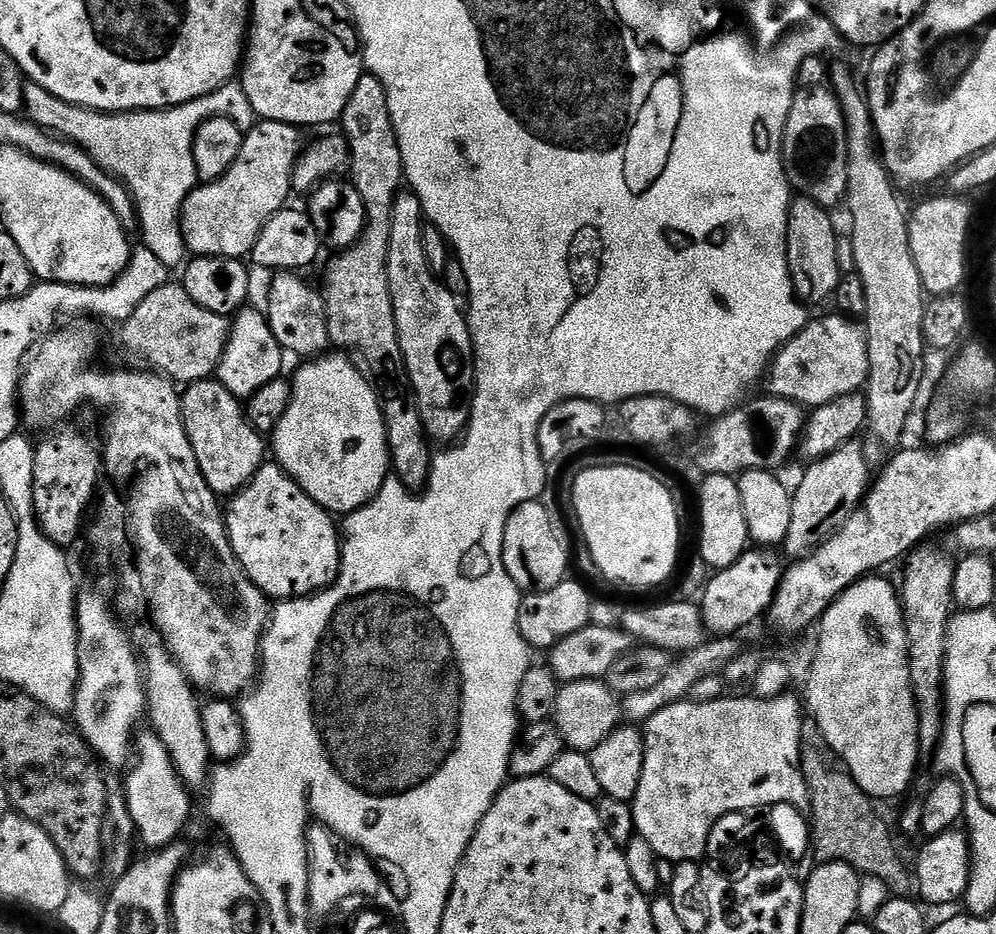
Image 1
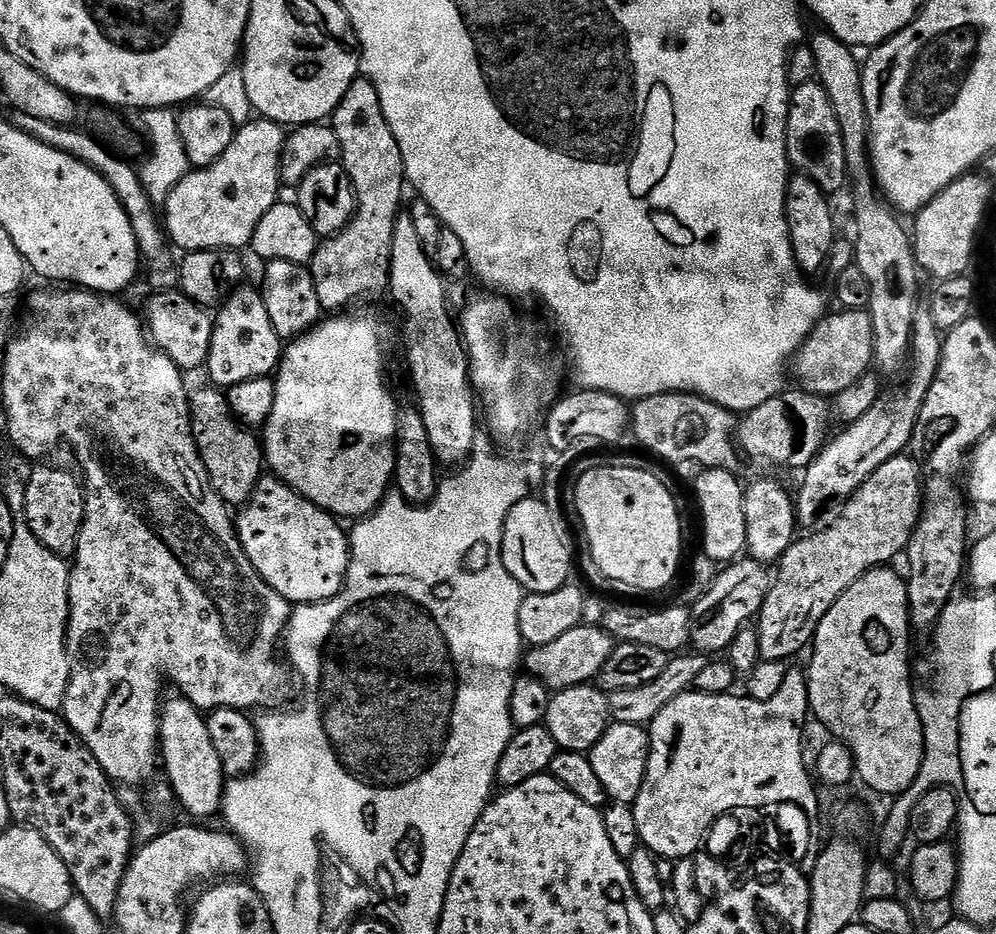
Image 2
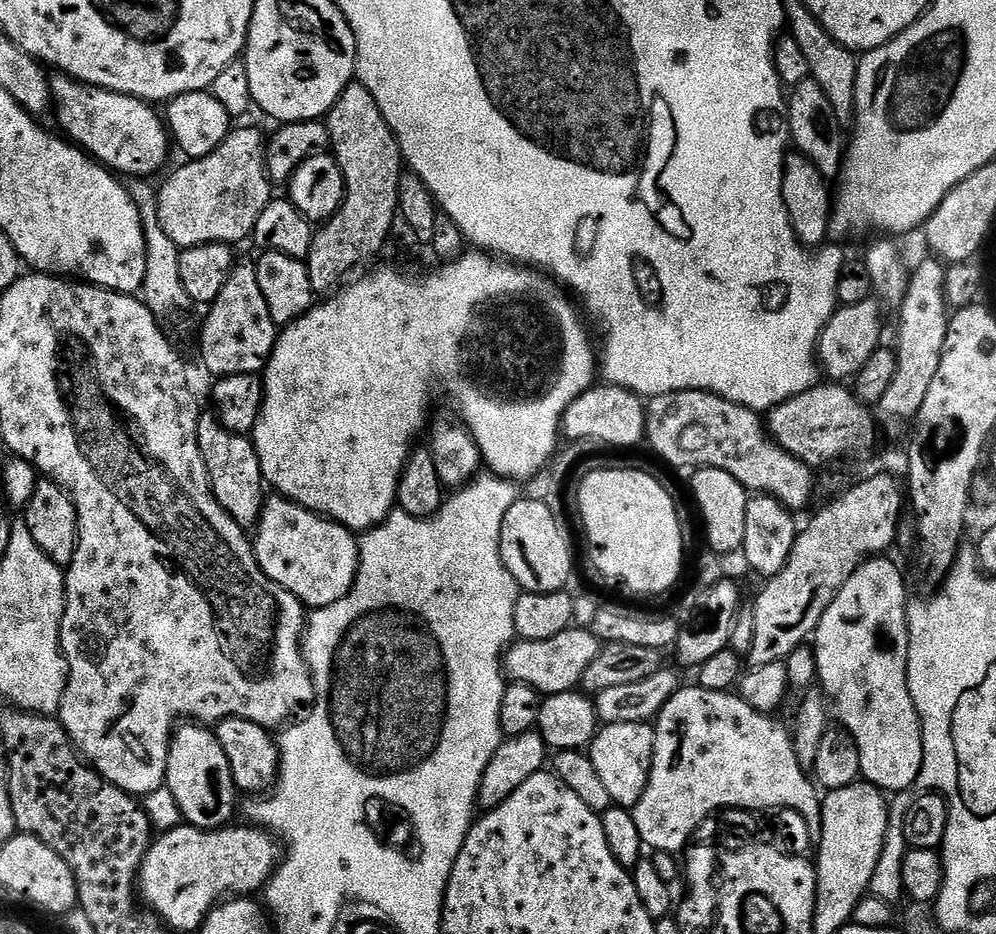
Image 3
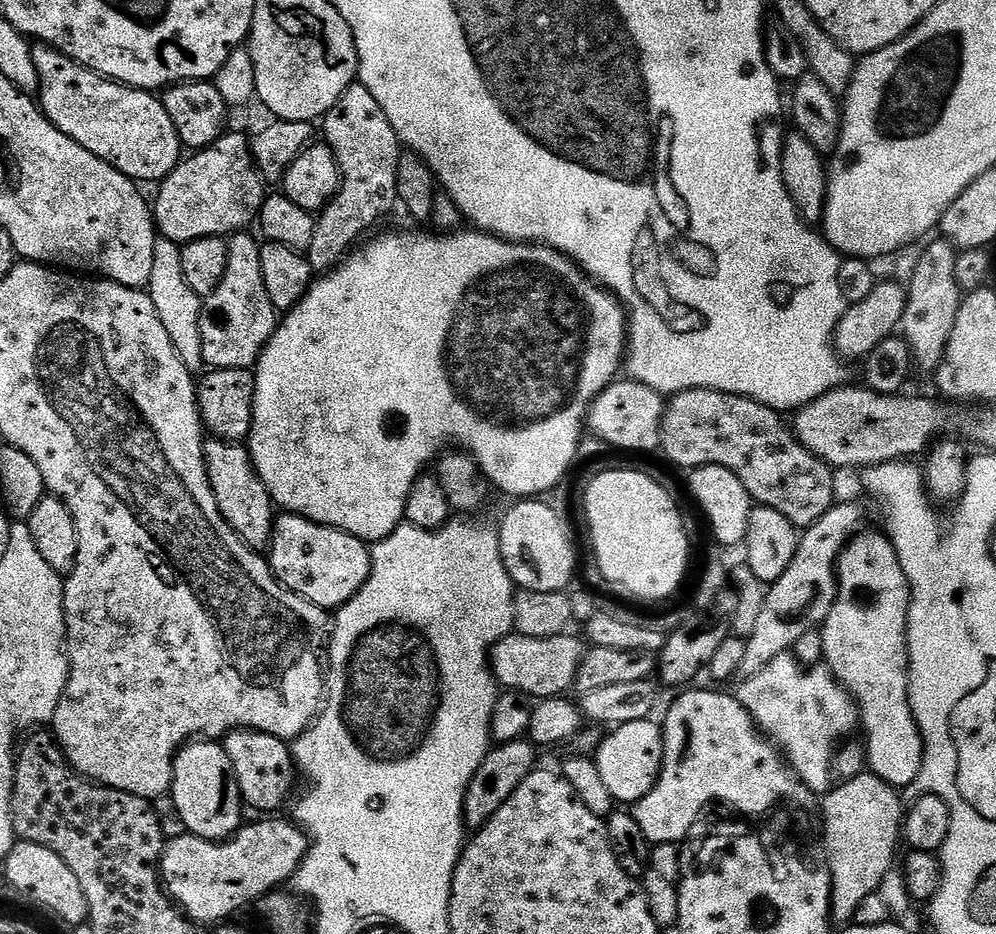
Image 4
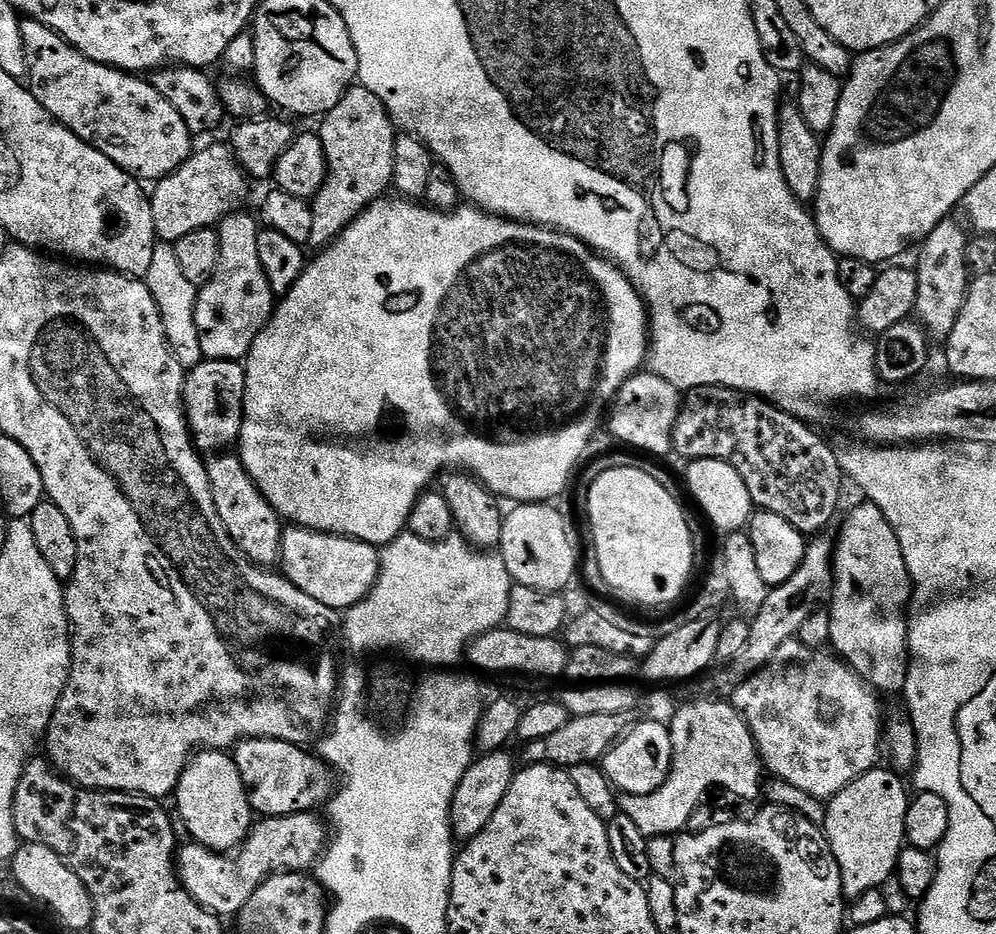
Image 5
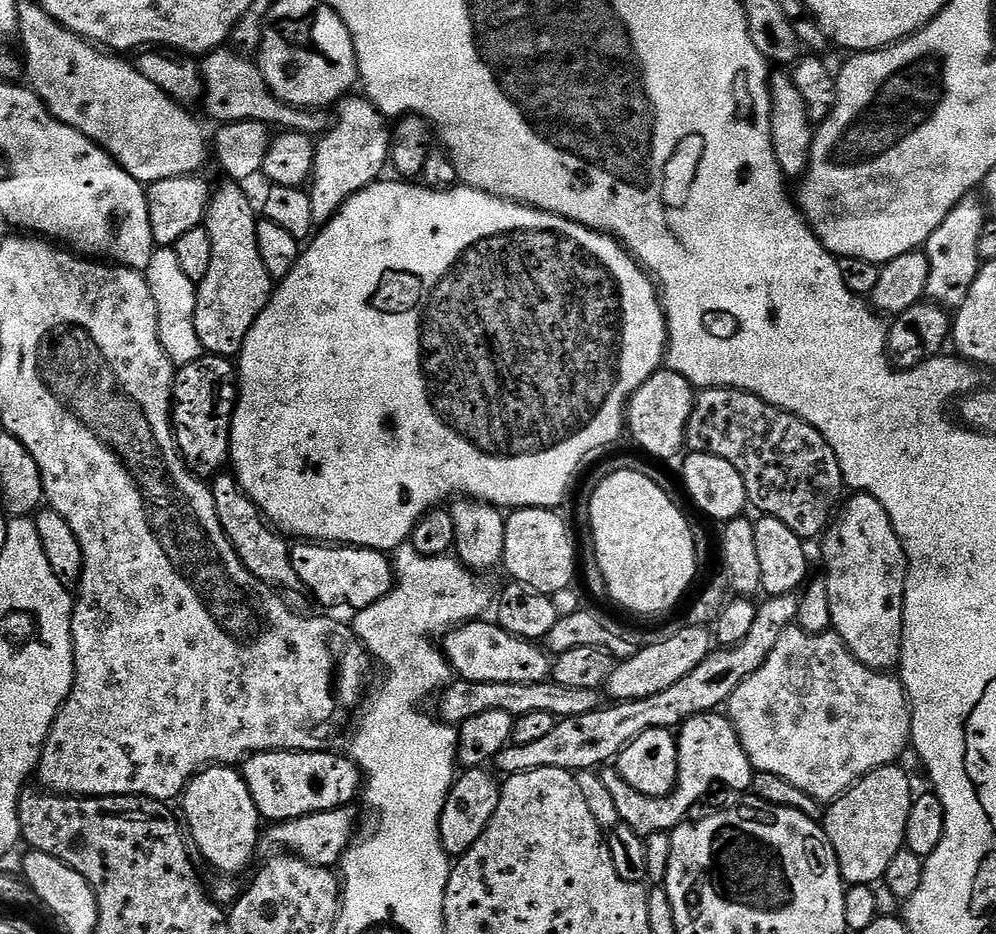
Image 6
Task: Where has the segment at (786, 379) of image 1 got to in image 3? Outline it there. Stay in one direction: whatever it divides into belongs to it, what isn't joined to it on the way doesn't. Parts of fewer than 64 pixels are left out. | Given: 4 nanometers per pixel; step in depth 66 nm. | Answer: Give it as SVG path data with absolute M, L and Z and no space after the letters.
M871 298L866 301L858 302L854 305L845 304L837 307L836 312L830 318L830 322L822 330L820 335L820 343L818 345L818 364L829 381L832 382L848 382L855 378L860 371L867 366L871 355L876 349L881 347L880 335L884 332L884 312L881 301Z

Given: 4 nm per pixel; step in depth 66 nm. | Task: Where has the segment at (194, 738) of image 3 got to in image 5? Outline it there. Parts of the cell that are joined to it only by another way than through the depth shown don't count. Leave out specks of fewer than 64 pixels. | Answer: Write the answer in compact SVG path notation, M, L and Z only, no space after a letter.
M201 750L191 757L174 793L180 820L191 839L212 852L231 853L244 843L254 813L235 759L224 750Z

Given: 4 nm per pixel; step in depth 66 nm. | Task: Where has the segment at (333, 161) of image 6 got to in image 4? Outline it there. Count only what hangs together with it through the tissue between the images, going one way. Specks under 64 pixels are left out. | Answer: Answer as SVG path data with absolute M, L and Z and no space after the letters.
M353 82L330 111L323 113L322 120L323 139L340 167L340 188L316 216L314 238L306 253L313 269L320 274L335 268L369 235L367 232L391 210L392 204L394 208L396 174L402 155L402 145L390 126L390 118L382 114L382 106L378 106L374 94L364 84Z

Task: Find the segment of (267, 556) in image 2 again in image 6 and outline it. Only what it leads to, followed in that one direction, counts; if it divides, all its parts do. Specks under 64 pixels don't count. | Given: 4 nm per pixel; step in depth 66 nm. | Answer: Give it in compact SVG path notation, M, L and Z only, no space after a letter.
M300 542L292 548L292 561L294 562L294 574L298 574L303 591L309 592L314 599L320 604L325 604L328 608L352 608L351 610L359 610L362 608L369 608L374 606L385 596L394 586L394 564L385 553L376 552L373 548L354 548L351 546L329 546L319 542Z

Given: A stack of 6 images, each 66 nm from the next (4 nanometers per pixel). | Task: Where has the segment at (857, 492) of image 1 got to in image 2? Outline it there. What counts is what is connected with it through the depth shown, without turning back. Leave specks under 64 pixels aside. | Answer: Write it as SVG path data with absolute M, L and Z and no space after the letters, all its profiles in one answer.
M917 311L912 327L910 375L904 393L893 400L881 398L874 402L870 410L844 428L845 432L837 436L835 433L812 463L803 469L804 481L800 484L800 493L797 491L794 496L796 522L801 529L819 530L831 526L840 516L848 499L864 485L866 478L870 478L878 466L890 462L890 458L901 455L911 445L924 399L938 374L943 349L944 336L934 324L930 312Z

